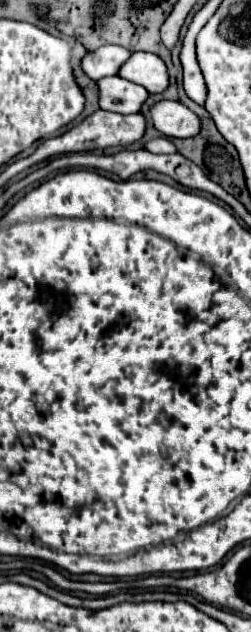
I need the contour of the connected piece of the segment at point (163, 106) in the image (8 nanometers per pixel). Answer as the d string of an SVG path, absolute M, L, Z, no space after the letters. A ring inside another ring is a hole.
M160 101L152 109L154 127L166 137L194 137L198 135L198 115L178 101Z

